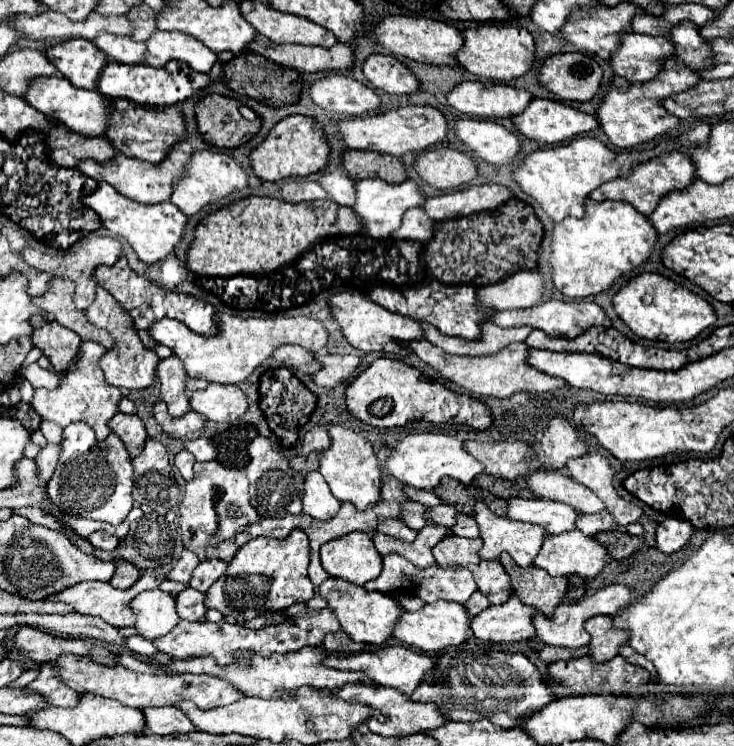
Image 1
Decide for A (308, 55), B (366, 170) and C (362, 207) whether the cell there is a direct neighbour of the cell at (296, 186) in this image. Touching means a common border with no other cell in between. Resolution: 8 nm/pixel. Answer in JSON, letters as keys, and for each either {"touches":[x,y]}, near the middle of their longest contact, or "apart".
{"A":"apart","B":"apart","C":"apart"}

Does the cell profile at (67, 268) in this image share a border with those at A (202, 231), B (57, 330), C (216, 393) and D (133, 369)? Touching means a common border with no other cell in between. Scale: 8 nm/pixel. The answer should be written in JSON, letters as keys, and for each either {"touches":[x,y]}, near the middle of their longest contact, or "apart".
{"A":"apart","B":"apart","C":"apart","D":{"touches":[93,299]}}

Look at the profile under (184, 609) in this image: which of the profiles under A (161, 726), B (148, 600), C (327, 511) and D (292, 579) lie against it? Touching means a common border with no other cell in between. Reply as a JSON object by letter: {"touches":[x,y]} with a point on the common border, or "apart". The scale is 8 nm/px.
{"A":"apart","B":{"touches":[176,610]},"C":"apart","D":{"touches":[204,602]}}

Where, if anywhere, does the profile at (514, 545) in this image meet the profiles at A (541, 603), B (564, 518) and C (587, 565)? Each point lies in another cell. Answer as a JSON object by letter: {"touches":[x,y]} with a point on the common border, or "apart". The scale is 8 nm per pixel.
{"A":{"touches":[514,560]},"B":{"touches":[527,522]},"C":{"touches":[539,549]}}

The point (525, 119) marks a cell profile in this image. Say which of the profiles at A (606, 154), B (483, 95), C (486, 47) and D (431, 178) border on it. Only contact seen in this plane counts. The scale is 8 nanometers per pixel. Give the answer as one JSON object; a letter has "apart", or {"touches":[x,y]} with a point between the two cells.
{"A":{"touches":[549,145]},"B":{"touches":[523,109]},"C":"apart","D":"apart"}

